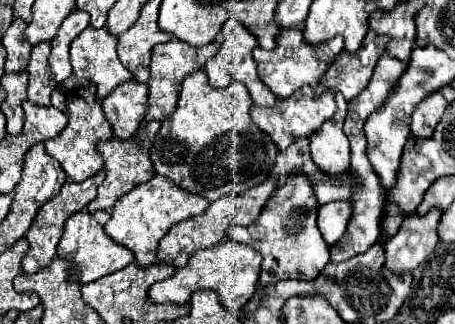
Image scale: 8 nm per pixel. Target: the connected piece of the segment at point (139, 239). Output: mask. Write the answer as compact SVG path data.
M154 176L148 182L142 182L132 188L132 192L118 198L118 202L112 208L112 216L106 222L106 234L116 240L118 244L130 248L136 256L136 262L140 266L150 266L156 262L156 248L160 238L178 222L186 218L194 218L204 212L204 208L210 206L210 202L198 194L190 194L176 184L170 184L164 176Z

